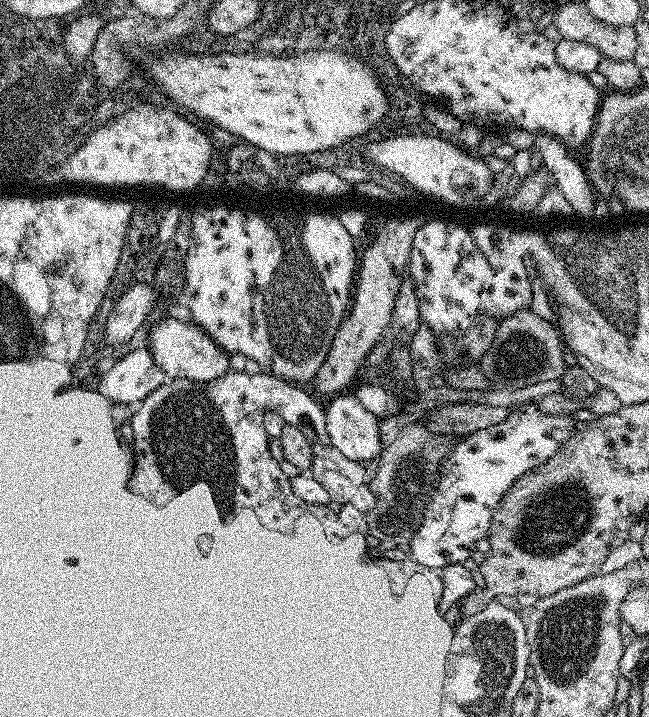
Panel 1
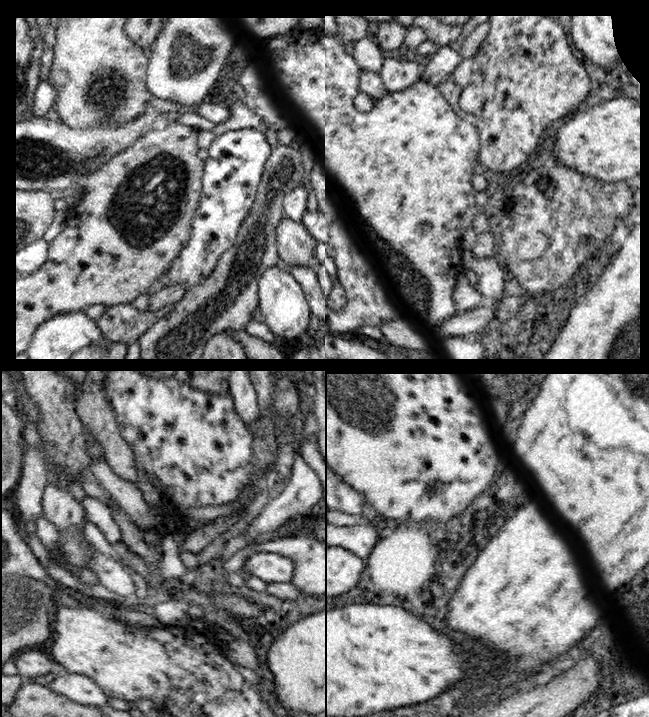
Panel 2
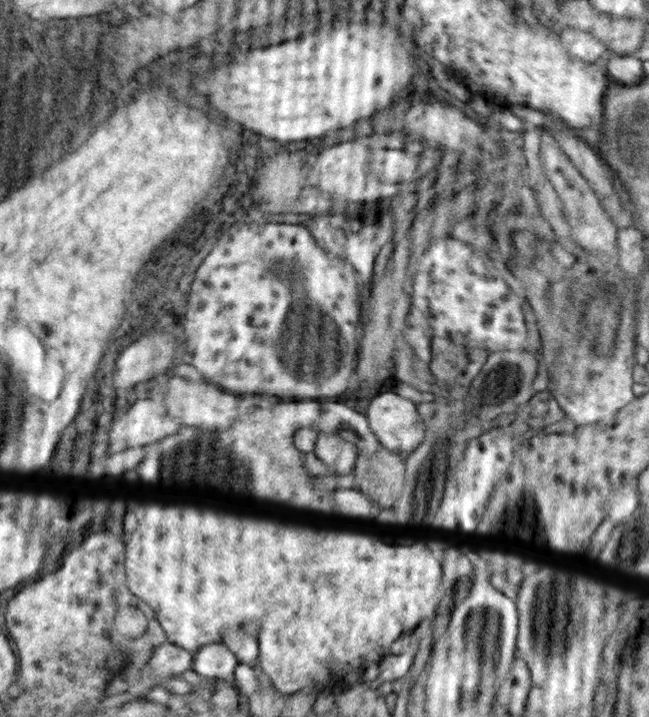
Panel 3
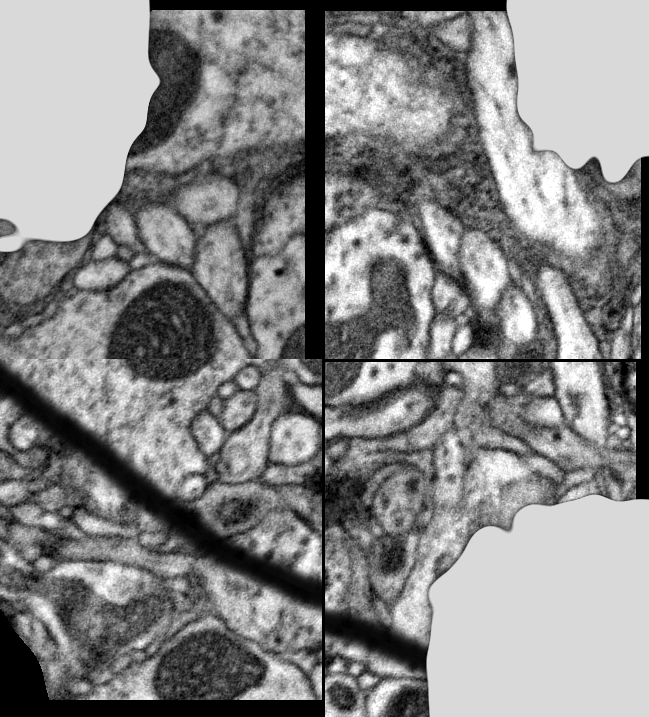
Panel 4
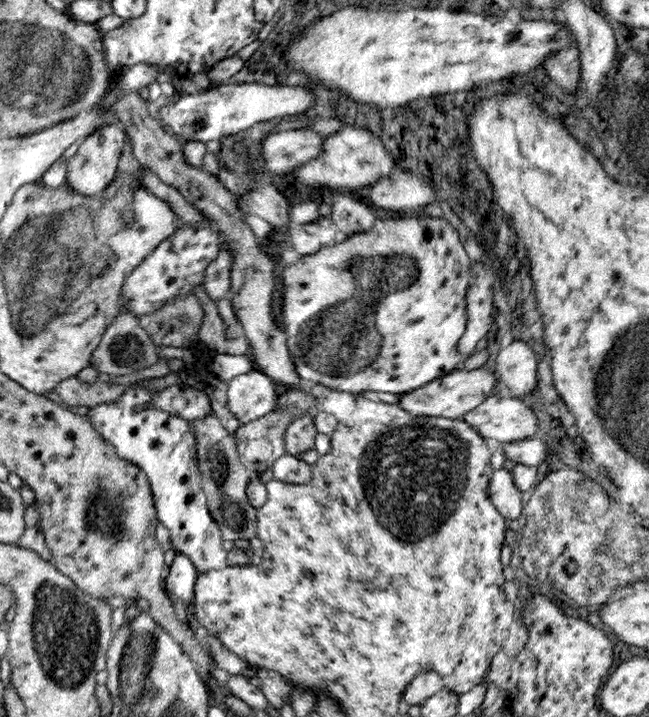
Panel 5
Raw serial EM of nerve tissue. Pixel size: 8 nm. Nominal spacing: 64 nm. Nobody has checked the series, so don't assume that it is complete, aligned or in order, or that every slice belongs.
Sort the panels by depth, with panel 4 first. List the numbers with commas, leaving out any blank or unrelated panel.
4, 5, 1, 3, 2

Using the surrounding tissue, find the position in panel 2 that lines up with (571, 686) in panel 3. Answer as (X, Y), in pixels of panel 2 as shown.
(80, 38)

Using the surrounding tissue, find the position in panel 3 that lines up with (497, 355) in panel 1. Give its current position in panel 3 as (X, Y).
(488, 377)

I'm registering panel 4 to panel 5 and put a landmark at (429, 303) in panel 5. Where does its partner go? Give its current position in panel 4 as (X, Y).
(345, 263)

